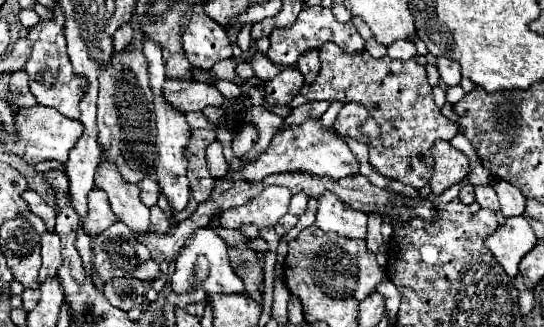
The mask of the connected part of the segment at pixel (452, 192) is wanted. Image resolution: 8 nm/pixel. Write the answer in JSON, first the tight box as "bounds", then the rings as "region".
{"bounds":[426,176,469,205],"region":[[[467,176],[460,182],[460,184],[455,184],[454,186],[450,187],[440,196],[435,196],[433,193],[430,193],[426,198],[431,200],[435,205],[446,205],[450,203],[452,200],[458,197],[458,192],[460,188],[464,186],[464,184],[469,184]]]}

